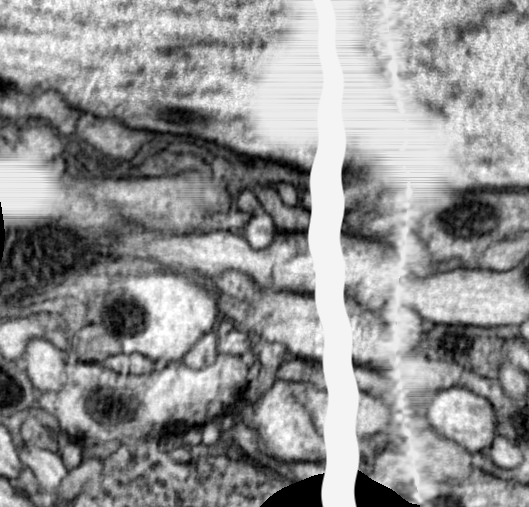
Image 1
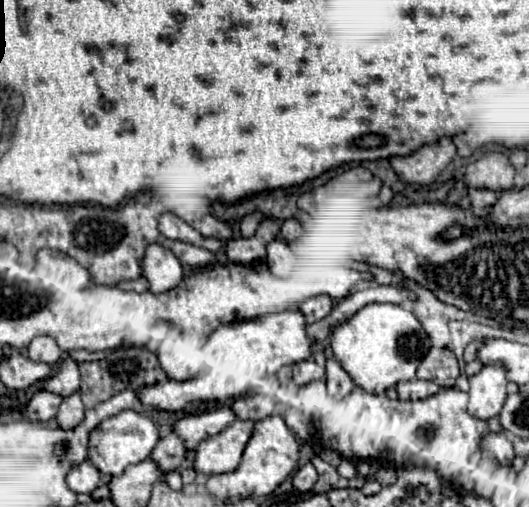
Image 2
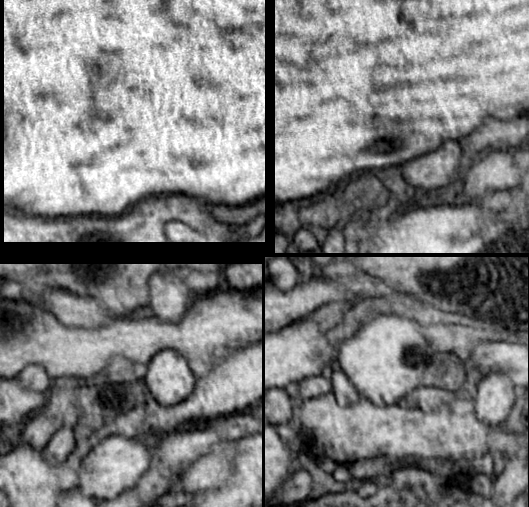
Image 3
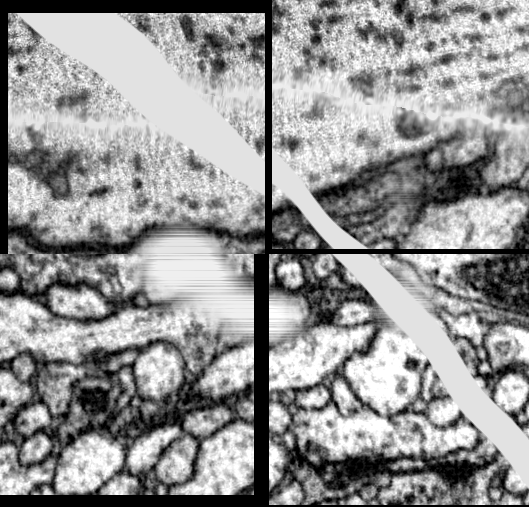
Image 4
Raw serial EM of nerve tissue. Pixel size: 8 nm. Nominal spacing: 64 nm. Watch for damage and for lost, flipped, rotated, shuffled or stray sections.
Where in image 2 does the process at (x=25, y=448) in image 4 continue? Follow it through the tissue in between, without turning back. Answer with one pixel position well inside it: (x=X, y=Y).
(x=72, y=412)

